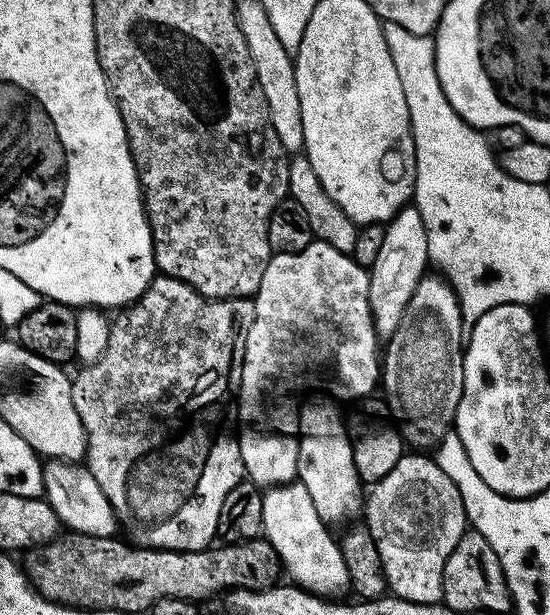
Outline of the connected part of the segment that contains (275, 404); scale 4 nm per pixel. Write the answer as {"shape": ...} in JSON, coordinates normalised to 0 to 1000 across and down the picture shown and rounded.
{"shape":[[[571,389],[558,407],[542,410],[505,410],[491,416],[485,439],[478,439],[478,459],[471,465],[467,480],[458,483],[460,522],[449,543],[445,558],[445,593],[438,610],[438,641],[435,646],[435,714],[438,717],[438,743],[451,779],[469,790],[502,790],[505,787],[529,787],[540,780],[540,717],[544,702],[544,672],[551,662],[545,637],[555,637],[578,618],[593,631],[600,646],[620,650],[649,649],[649,654],[676,646],[687,636],[689,620],[695,616],[695,574],[685,572],[689,548],[685,532],[678,522],[678,506],[671,489],[671,444],[660,433],[647,429],[640,415],[631,410],[609,407],[609,400],[595,400],[595,393]]]}

